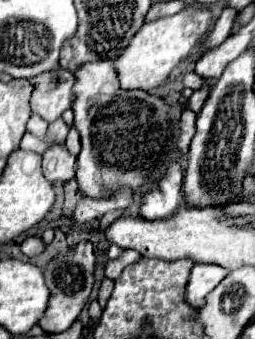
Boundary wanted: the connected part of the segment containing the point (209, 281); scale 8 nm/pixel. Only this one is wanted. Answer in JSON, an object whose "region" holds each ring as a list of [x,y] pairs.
{"region":[[[195,264],[191,270],[191,278],[187,284],[187,300],[193,302],[195,308],[203,308],[205,296],[229,274],[227,268],[217,264]]]}

